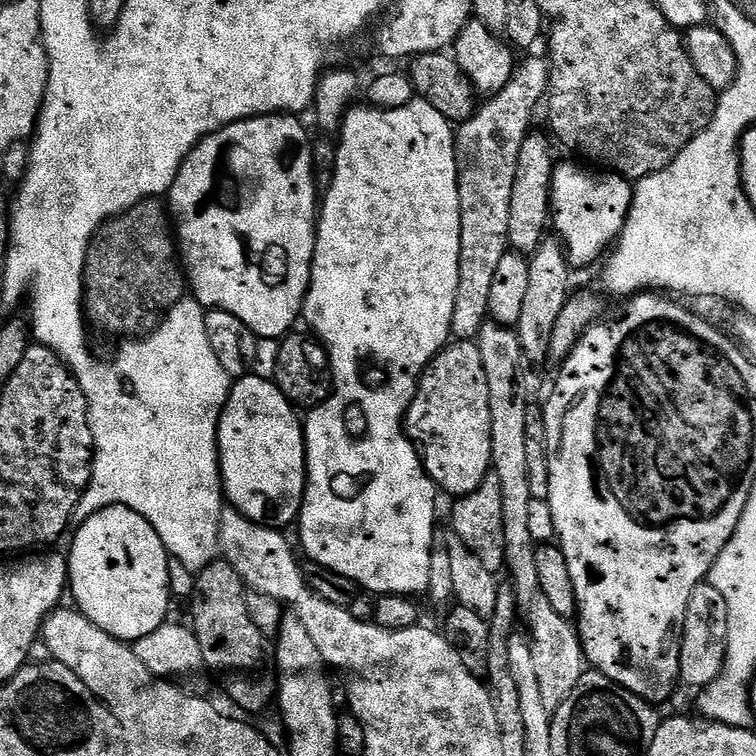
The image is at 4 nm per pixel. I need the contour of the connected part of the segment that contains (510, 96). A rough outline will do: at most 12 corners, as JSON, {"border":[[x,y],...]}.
{"border":[[548,61],[455,129],[460,265],[452,336],[475,341],[509,251],[510,190]]}

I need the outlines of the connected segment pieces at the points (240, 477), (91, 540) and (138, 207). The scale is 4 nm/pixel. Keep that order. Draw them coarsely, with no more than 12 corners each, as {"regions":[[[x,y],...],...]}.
{"regions":[[[239,377],[220,409],[220,482],[255,524],[297,523],[299,411]],[[121,504],[75,529],[75,607],[116,640],[169,619],[170,557]],[[138,202],[100,227],[84,314],[143,338],[185,296],[170,212]]]}

